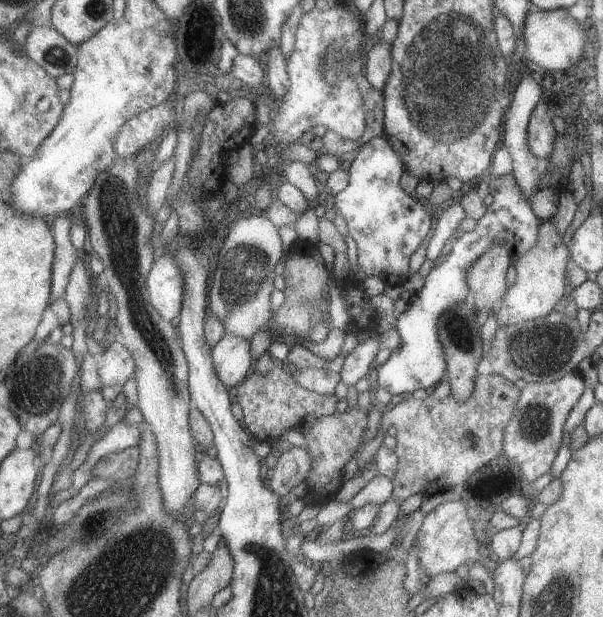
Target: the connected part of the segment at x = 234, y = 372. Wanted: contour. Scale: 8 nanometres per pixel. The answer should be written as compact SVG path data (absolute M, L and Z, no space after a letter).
M226 333L214 347L214 367L226 387L236 389L254 372L256 362L252 356L252 343L234 333Z

